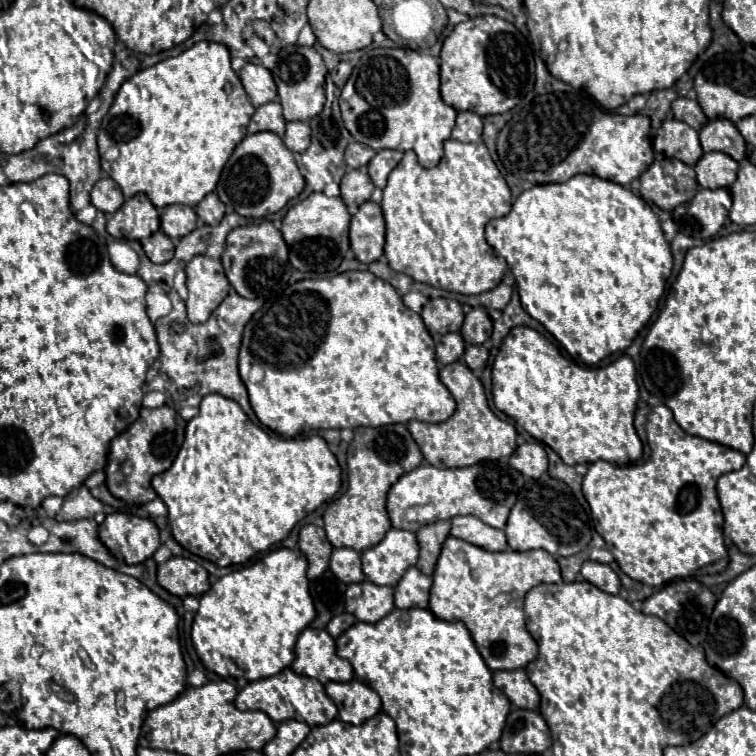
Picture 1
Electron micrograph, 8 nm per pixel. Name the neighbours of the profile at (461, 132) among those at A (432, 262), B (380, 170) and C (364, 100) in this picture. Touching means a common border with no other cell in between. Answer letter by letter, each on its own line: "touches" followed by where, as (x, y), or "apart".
A: touches (464, 141)
B: apart
C: touches (453, 124)

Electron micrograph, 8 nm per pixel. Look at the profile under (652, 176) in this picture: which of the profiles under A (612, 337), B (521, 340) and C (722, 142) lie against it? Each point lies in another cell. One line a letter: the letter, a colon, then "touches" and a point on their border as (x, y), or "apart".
A: touches (644, 200)
B: apart
C: apart

